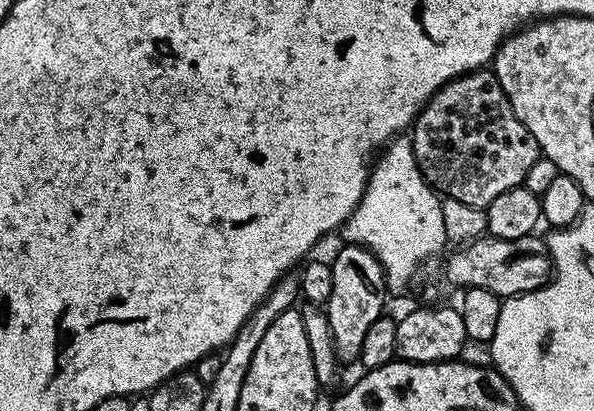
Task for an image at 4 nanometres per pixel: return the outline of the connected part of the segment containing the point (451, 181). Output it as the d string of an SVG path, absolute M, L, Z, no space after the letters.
M481 68L450 80L421 108L410 127L422 177L444 198L487 208L494 196L524 185L526 172L542 156L540 146L514 116L506 92L491 69Z

